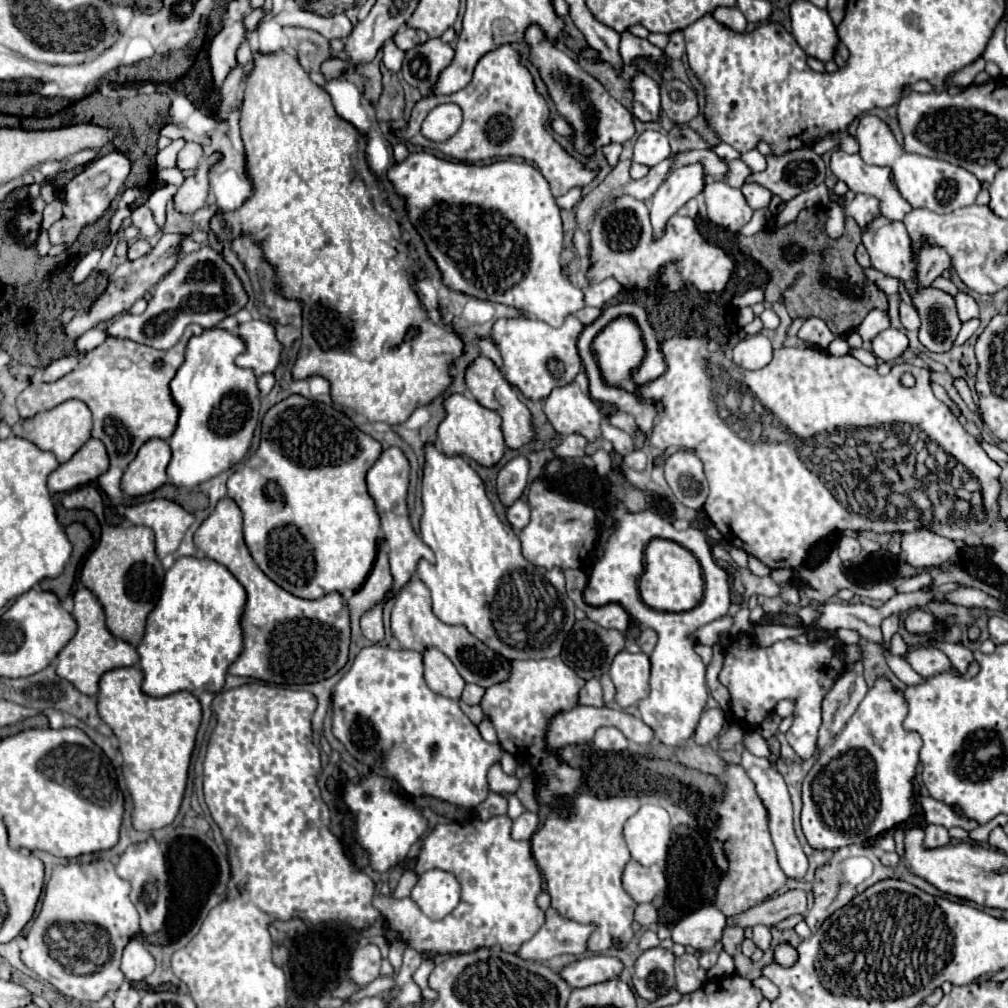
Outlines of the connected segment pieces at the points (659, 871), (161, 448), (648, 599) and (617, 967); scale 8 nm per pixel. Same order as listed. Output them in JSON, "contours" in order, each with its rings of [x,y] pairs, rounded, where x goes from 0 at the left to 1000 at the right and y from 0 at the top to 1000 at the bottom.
{"contours":[[[[625,853],[619,869],[619,883],[635,897],[635,895],[647,895],[653,887],[662,884],[662,873],[658,861],[653,857],[637,859],[631,853]]],[[[149,435],[137,452],[127,460],[121,472],[121,486],[127,492],[141,492],[165,478],[165,464],[169,458],[169,442],[161,435]]],[[[649,534],[639,546],[639,567],[635,571],[633,581],[637,595],[645,603],[659,607],[681,607],[696,595],[698,573],[696,573],[696,563],[687,548],[683,548],[679,542],[667,536]]],[[[591,946],[562,958],[556,964],[556,968],[567,980],[581,980],[585,976],[595,976],[597,972],[607,972],[609,968],[615,968],[617,962],[619,962],[619,956],[615,950]]]]}

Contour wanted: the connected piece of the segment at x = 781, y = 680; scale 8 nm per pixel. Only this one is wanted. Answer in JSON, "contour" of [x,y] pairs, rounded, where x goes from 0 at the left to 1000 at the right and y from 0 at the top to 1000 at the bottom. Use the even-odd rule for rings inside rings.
{"contour":[[[734,631],[718,647],[718,661],[712,669],[712,675],[724,687],[724,702],[728,712],[738,722],[750,722],[770,698],[778,692],[790,694],[788,718],[780,726],[780,734],[790,744],[794,752],[804,752],[810,740],[812,722],[813,722],[813,698],[817,688],[827,681],[827,677],[839,667],[839,661],[853,655],[851,641],[837,641],[835,645],[823,645],[817,639],[802,641],[792,639],[786,633],[768,637],[766,641],[752,641],[744,631]]]}

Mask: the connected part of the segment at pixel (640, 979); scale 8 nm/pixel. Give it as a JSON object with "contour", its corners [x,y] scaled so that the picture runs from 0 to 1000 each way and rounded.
{"contour":[[[657,938],[639,942],[631,952],[631,962],[627,968],[627,976],[633,988],[641,992],[651,992],[663,986],[669,980],[669,952],[667,942]]]}

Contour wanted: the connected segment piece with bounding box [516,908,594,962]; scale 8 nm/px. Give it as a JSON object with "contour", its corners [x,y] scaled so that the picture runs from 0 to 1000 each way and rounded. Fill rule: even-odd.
{"contour":[[[544,901],[538,921],[522,937],[518,937],[512,948],[518,952],[540,954],[556,946],[577,946],[587,923],[587,917],[581,919],[556,911],[548,901]]]}

